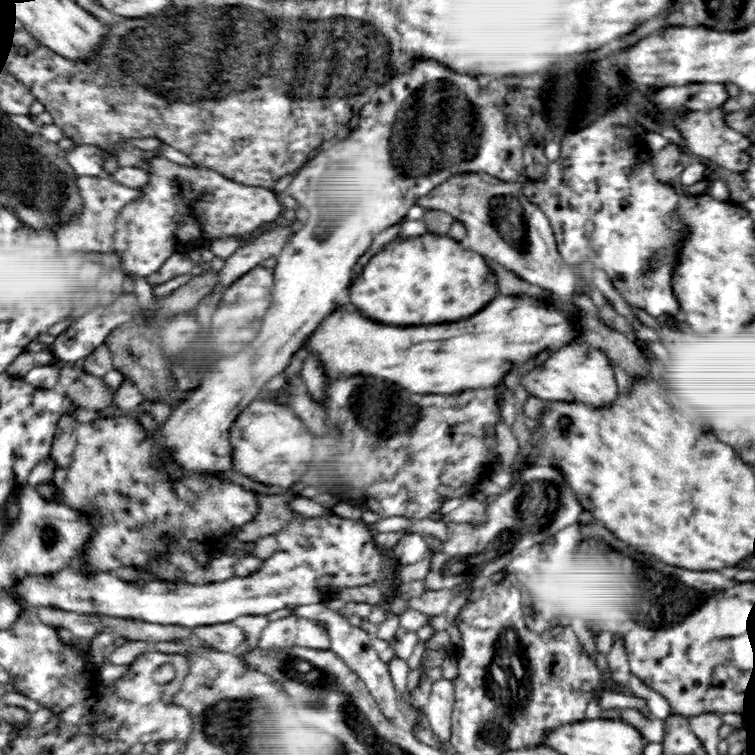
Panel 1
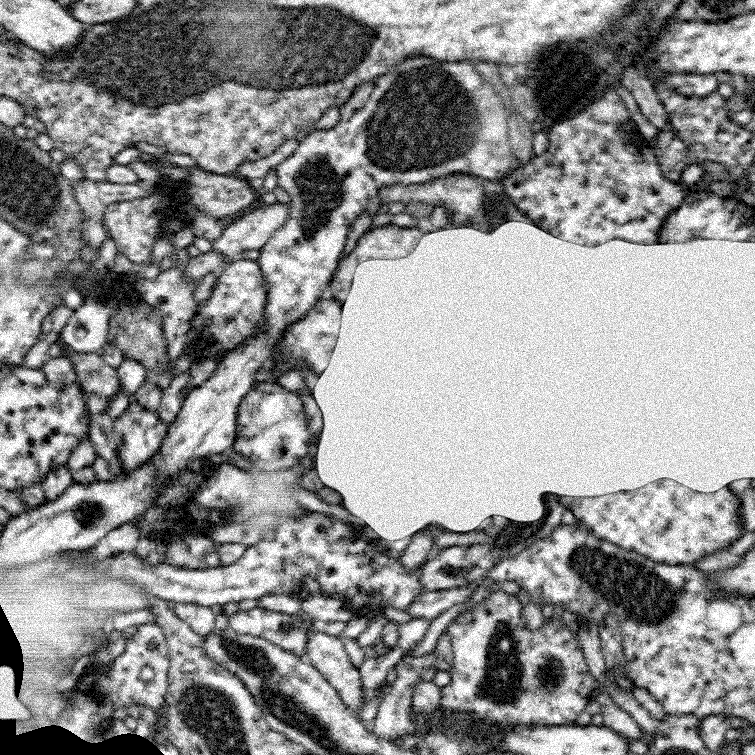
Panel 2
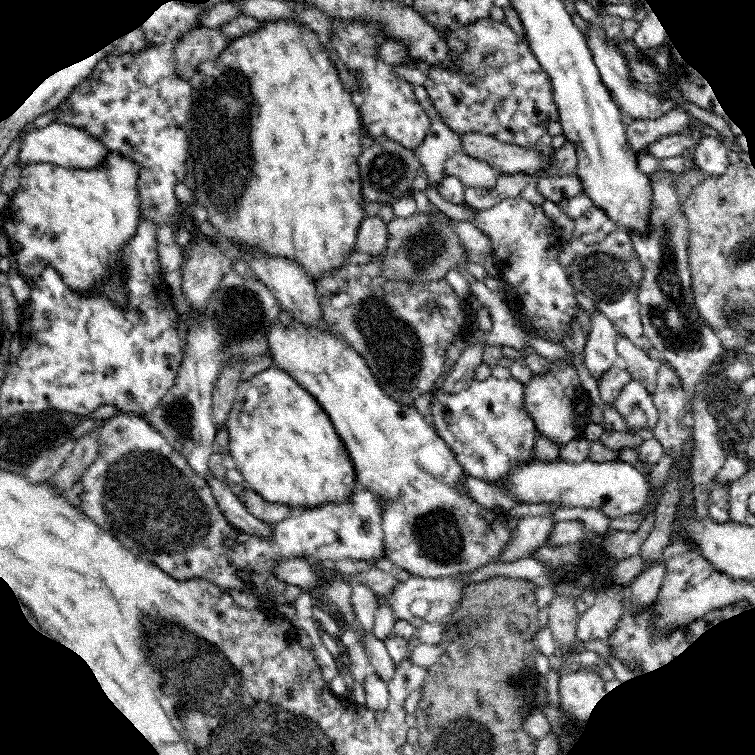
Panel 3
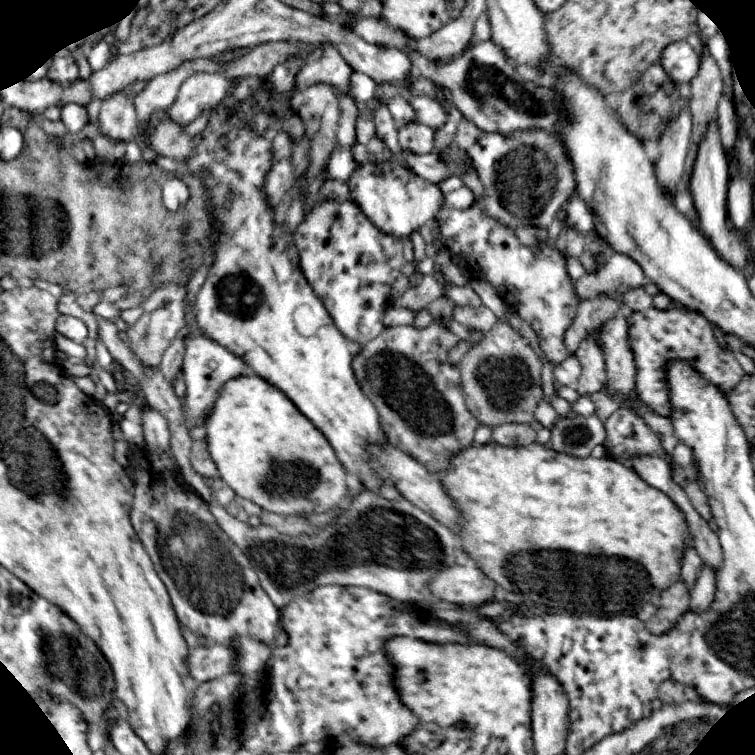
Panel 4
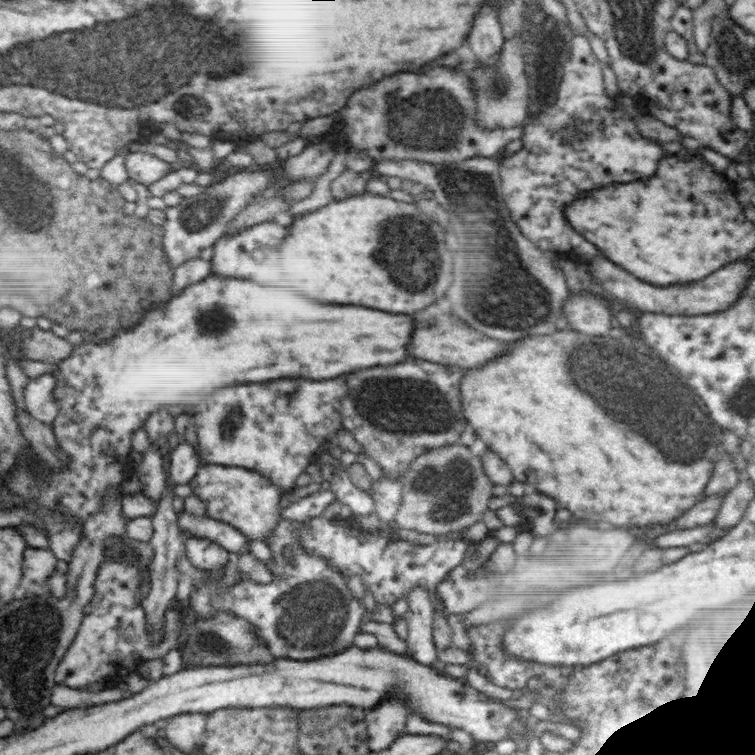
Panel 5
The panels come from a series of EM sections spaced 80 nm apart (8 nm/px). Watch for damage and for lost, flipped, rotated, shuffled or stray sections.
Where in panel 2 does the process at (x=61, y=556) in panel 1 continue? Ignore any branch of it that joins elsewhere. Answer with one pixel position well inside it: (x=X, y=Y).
(x=421, y=119)

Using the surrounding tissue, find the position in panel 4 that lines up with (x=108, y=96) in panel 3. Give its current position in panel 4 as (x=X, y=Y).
(x=610, y=694)

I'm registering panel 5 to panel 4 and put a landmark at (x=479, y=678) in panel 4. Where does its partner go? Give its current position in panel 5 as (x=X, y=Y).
(x=663, y=255)

